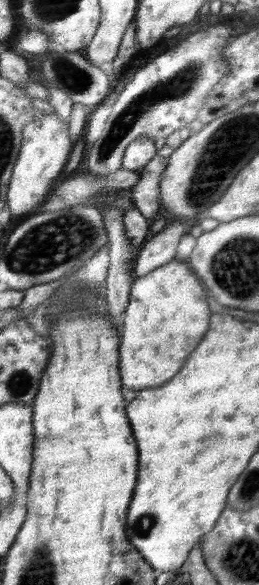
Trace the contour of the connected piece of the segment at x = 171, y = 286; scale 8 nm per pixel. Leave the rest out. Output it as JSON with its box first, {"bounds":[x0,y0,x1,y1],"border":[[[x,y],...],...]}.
{"bounds":[122,262,210,391],"border":[[[184,262],[164,264],[150,274],[136,277],[129,293],[130,304],[122,322],[122,384],[139,391],[170,380],[186,362],[208,330],[210,310],[206,294]]]}

